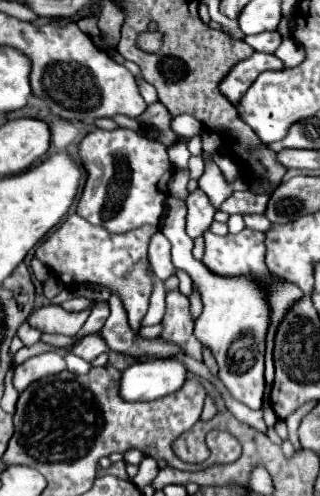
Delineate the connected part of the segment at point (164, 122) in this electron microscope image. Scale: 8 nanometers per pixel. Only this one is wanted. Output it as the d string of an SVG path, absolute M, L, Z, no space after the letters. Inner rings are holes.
M155 101L151 105L147 105L147 109L139 115L139 117L127 117L127 115L115 115L113 121L119 127L129 127L135 129L137 133L149 137L149 139L157 139L161 143L165 143L167 147L179 139L179 135L175 135L169 127L171 121L171 113L163 107L161 101Z

